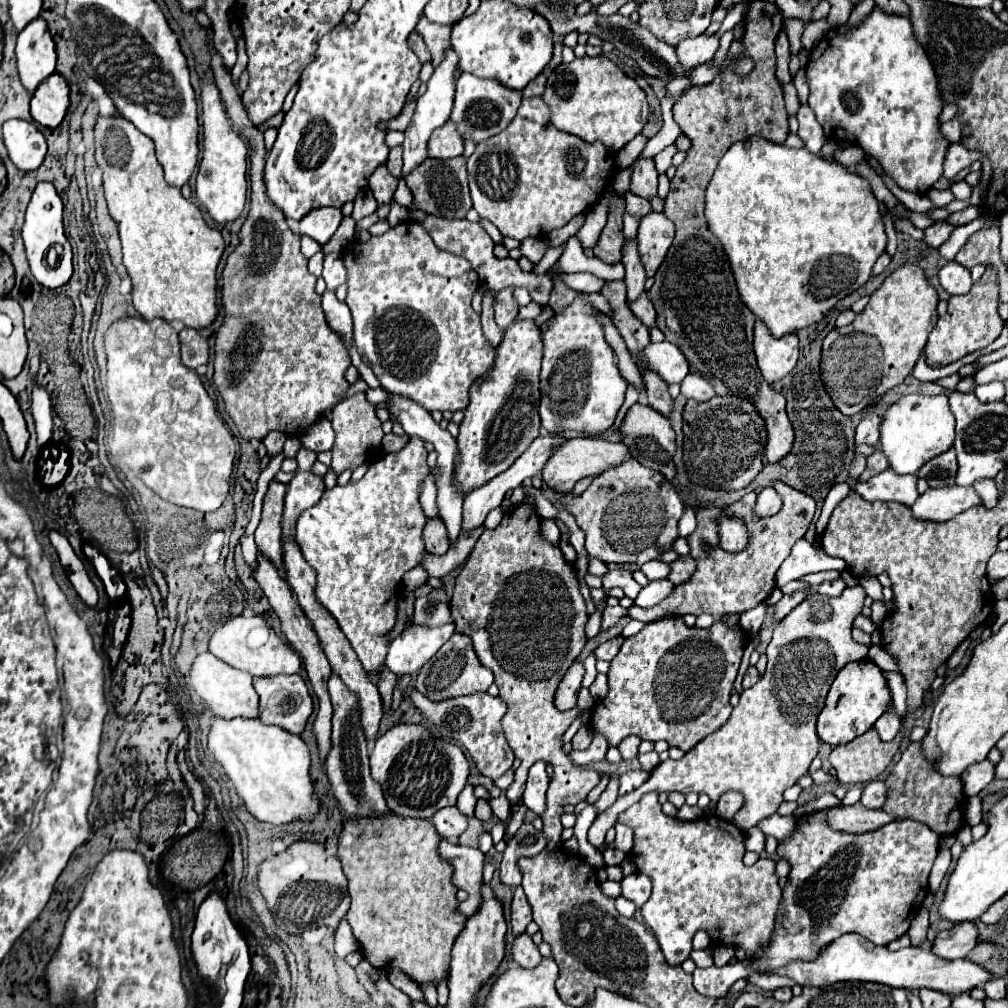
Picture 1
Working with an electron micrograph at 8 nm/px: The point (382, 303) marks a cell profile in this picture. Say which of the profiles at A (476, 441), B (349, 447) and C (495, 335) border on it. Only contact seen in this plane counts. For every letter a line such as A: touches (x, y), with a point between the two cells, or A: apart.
A: touches (480, 377)
B: apart
C: touches (484, 334)

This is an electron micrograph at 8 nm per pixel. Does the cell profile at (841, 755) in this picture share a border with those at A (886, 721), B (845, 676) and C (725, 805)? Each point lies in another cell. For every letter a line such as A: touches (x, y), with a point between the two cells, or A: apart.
A: touches (881, 739)
B: touches (854, 738)
C: apart

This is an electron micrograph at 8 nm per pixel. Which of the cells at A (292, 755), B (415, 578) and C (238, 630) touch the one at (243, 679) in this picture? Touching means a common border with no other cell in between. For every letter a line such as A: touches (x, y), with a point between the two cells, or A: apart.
A: touches (240, 717)
B: apart
C: touches (230, 664)

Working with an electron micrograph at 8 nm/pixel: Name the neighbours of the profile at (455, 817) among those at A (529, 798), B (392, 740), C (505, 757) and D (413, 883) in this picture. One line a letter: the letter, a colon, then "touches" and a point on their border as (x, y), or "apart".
A: apart
B: touches (441, 808)
C: apart
D: touches (436, 829)

